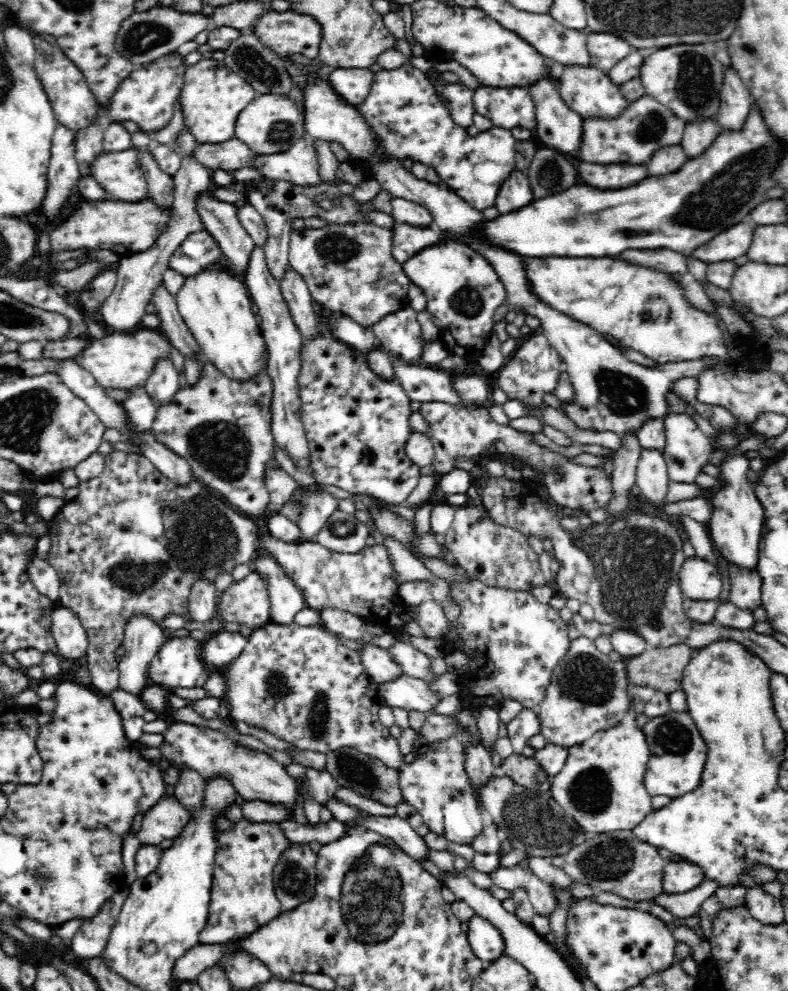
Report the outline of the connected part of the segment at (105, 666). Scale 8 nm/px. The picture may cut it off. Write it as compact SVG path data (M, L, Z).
M113 451L110 454L106 456L106 464L104 466L104 470L94 478L88 479L87 481L80 481L78 488L78 494L76 494L76 497L74 497L69 502L66 502L63 507L61 507L60 512L56 514L55 517L52 517L47 523L47 530L50 535L50 538L52 540L52 547L51 550L48 553L48 562L50 565L53 566L53 568L56 570L56 573L59 575L60 578L60 601L63 602L65 606L68 606L75 614L76 617L82 622L82 625L84 626L84 629L86 630L86 633L88 633L88 646L87 651L85 652L85 656L87 657L87 665L91 674L91 678L93 681L93 685L98 689L98 691L102 693L108 693L112 691L116 691L119 689L118 680L119 680L119 662L121 659L118 659L118 648L120 648L120 645L124 642L124 633L126 626L130 623L130 620L135 617L140 617L141 614L144 614L144 617L150 619L152 623L161 626L163 624L164 620L168 618L169 616L180 616L184 617L186 614L189 614L189 602L190 602L190 596L193 592L193 589L195 588L195 585L200 581L208 581L208 583L212 583L214 585L216 583L216 580L218 580L218 577L220 574L229 574L232 575L234 570L238 568L238 566L242 565L251 565L252 561L258 556L259 553L259 545L260 545L260 529L257 524L257 520L251 520L249 516L246 516L245 514L242 514L239 512L234 506L232 506L226 497L222 495L222 493L218 492L218 490L208 487L208 485L202 483L198 478L192 477L187 483L176 483L174 479L170 479L170 477L166 477L166 475L162 474L160 470L158 470L150 460L148 460L148 457L145 457L142 454L132 454L132 453L124 453L123 451Z

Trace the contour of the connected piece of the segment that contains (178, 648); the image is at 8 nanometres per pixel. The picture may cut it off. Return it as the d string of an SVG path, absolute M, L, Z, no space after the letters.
M189 636L168 638L148 666L151 683L204 689L214 670L200 659L201 645Z

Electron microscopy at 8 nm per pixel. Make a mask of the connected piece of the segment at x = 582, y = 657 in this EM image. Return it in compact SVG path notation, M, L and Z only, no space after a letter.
M581 636L571 640L568 652L551 675L546 696L536 708L540 723L537 733L544 736L548 744L562 748L579 745L594 733L615 727L627 716L631 687L624 659L611 660L596 649L591 638Z

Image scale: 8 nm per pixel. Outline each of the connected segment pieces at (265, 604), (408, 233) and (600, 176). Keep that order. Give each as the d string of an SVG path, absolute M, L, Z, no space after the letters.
M254 571L242 582L232 584L222 599L220 619L248 624L254 629L272 622L269 583Z
M395 223L395 229L392 230L392 241L394 241L392 254L401 265L418 254L425 246L436 244L444 239L453 241L435 227L412 228L407 224Z
M577 163L579 180L600 189L621 189L635 185L648 176L646 163Z

